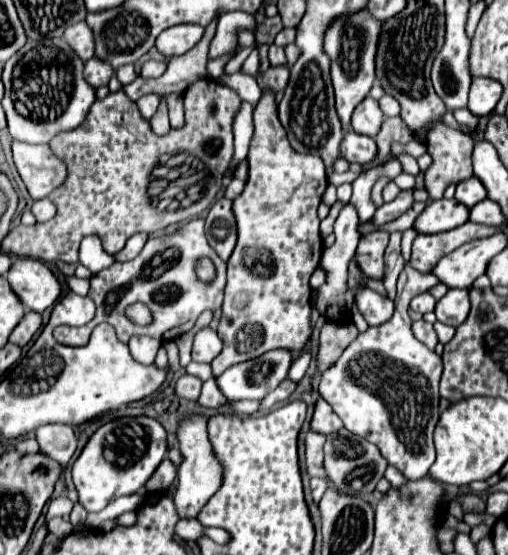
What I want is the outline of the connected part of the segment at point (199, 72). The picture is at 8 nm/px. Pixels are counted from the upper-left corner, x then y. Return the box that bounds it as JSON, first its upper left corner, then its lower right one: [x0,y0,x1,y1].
[124,17,218,101]

